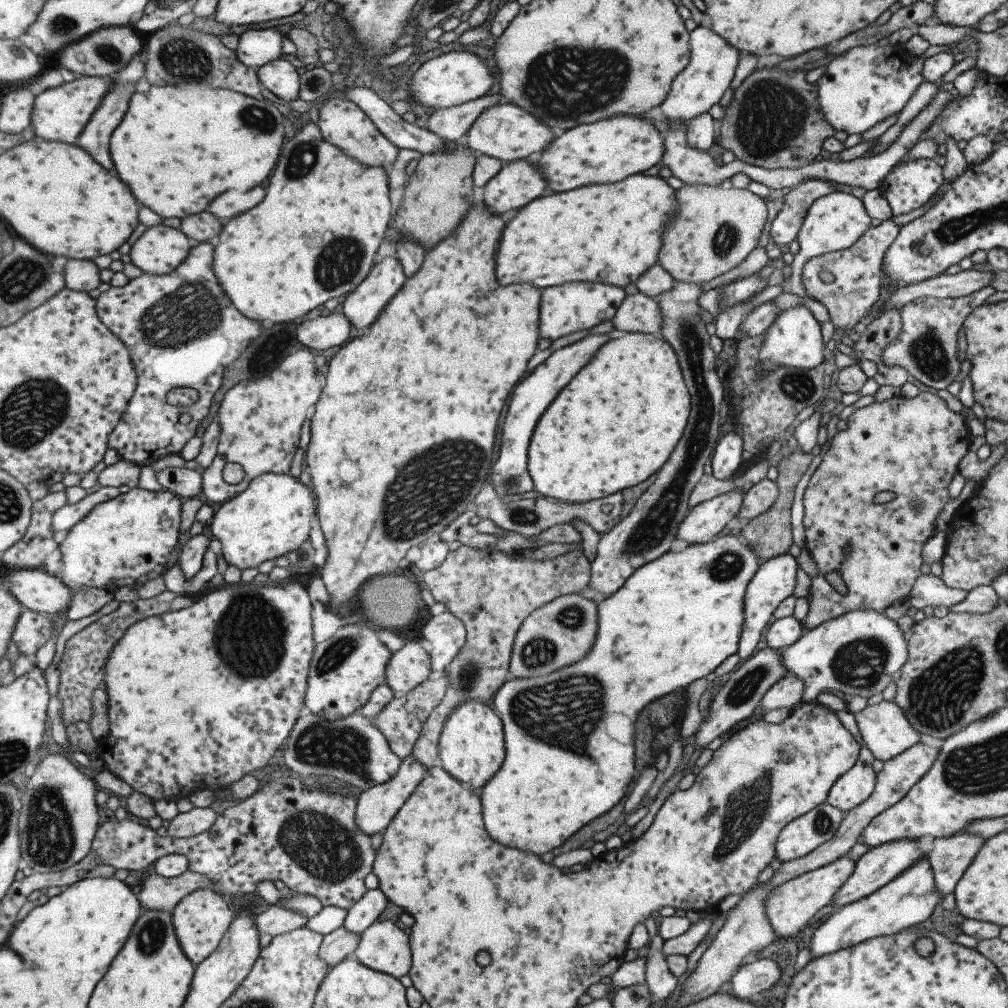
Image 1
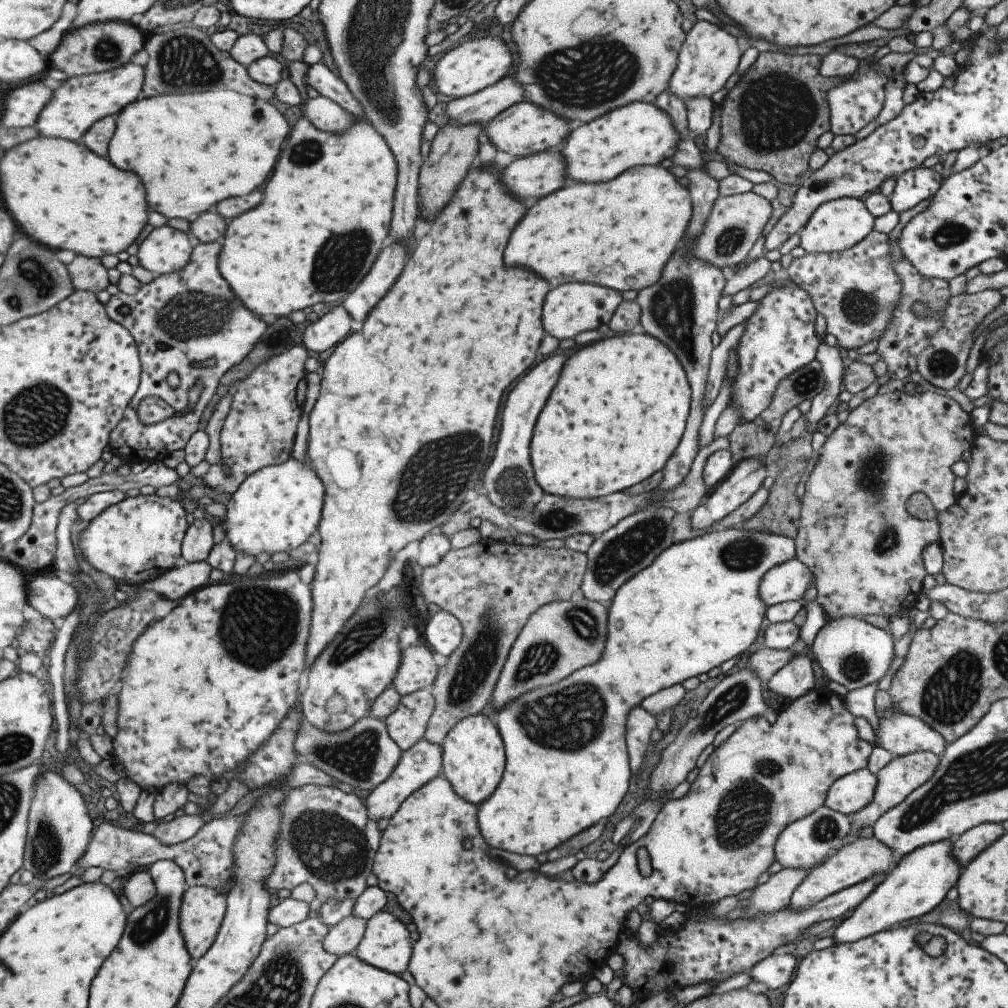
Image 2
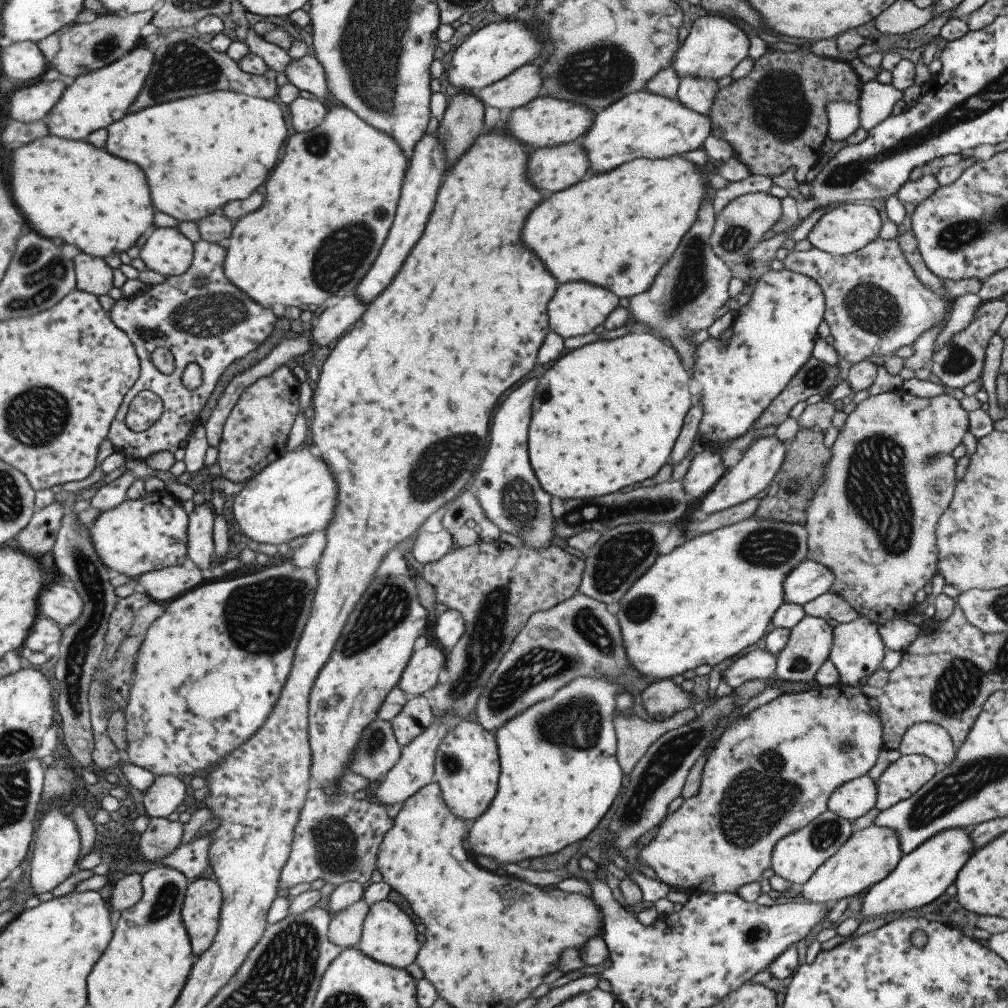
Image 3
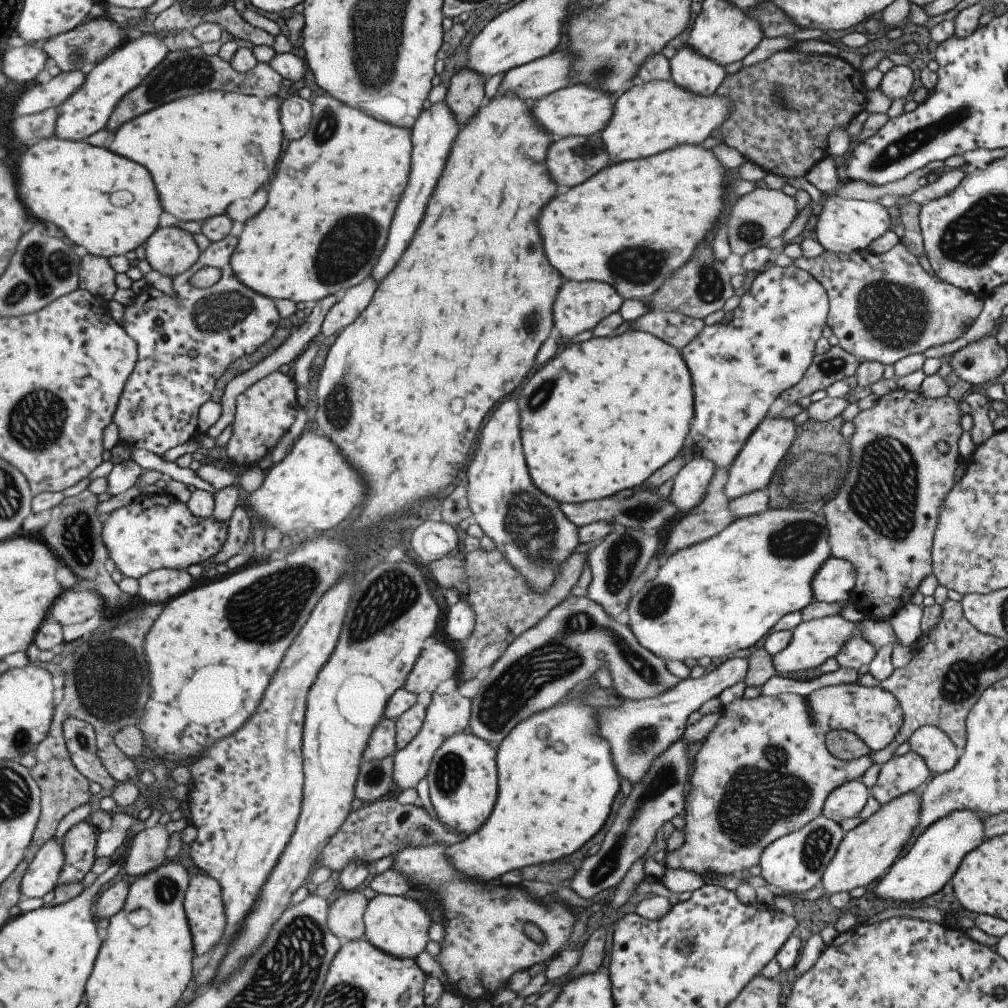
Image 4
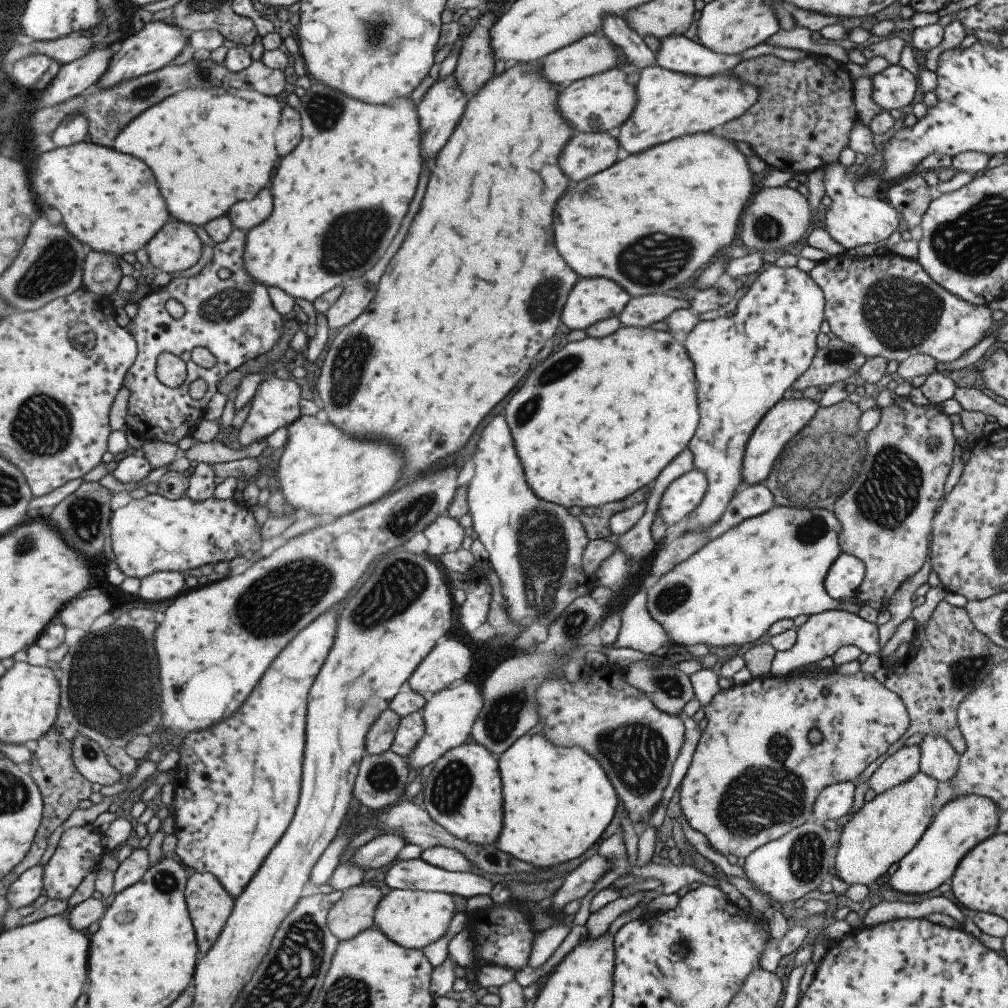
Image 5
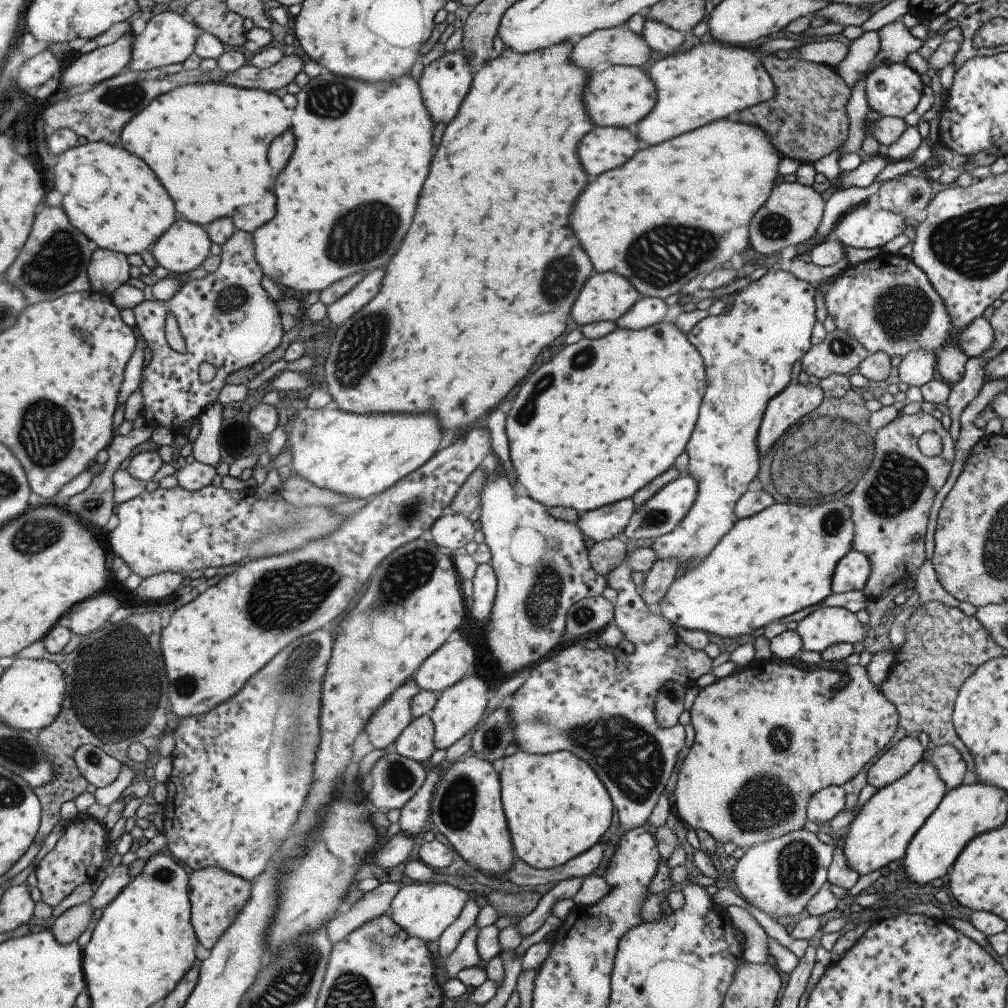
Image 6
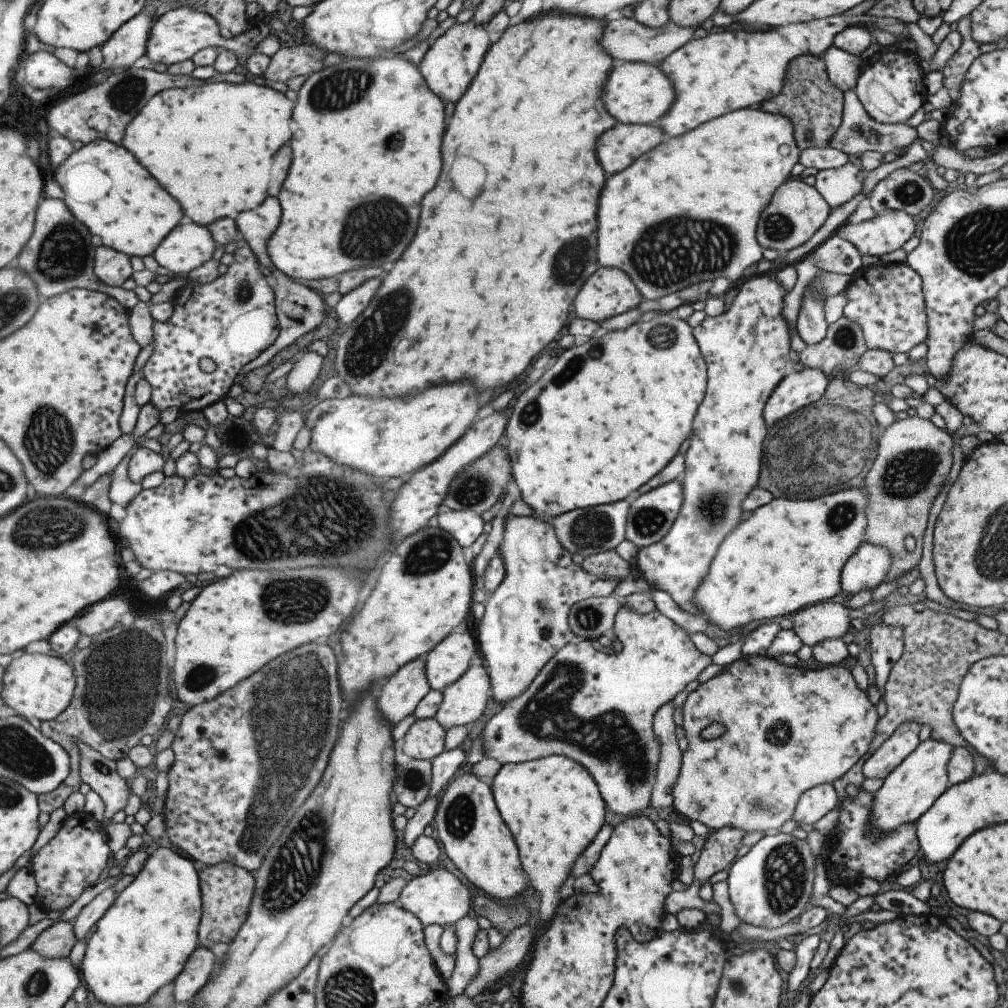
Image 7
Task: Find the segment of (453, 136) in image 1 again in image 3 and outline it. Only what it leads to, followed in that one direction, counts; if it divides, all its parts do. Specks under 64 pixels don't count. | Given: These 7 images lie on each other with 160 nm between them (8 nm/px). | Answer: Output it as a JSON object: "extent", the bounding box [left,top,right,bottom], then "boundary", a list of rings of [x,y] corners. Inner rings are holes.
{"extent":[475,63,543,114],"boundary":[[[527,63],[516,68],[508,75],[505,75],[501,80],[478,90],[475,96],[484,104],[484,106],[498,108],[502,114],[504,114],[517,107],[525,106],[525,104],[531,102],[534,98],[543,96],[543,93],[540,68],[535,64]]]}

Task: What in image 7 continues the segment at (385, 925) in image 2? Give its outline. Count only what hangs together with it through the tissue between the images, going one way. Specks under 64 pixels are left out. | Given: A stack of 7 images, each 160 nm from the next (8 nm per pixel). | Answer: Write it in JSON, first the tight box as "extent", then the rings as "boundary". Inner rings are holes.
{"extent":[397,868,472,929],"boundary":[[[433,868],[427,872],[419,873],[411,878],[401,890],[397,901],[398,908],[409,912],[421,922],[422,927],[433,924],[436,929],[453,926],[457,920],[464,918],[471,908],[472,901],[469,898],[467,888],[445,868]]]}

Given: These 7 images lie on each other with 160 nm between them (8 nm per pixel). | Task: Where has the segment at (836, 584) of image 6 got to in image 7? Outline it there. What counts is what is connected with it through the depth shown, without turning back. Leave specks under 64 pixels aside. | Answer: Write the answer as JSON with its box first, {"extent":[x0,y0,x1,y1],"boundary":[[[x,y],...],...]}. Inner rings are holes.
{"extent":[839,543,889,595],"boundary":[[[862,543],[843,564],[839,574],[840,590],[855,595],[861,590],[873,591],[889,570],[889,552],[881,546]]]}

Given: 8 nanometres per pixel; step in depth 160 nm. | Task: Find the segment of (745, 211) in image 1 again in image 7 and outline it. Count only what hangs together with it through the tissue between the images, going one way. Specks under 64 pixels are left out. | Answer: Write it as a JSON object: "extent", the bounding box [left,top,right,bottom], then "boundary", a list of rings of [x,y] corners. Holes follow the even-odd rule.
{"extent":[757,178,830,254],"boundary":[[[791,178],[781,184],[757,220],[757,244],[764,249],[773,249],[778,254],[794,249],[807,242],[830,214],[827,202],[817,193],[814,186]]]}

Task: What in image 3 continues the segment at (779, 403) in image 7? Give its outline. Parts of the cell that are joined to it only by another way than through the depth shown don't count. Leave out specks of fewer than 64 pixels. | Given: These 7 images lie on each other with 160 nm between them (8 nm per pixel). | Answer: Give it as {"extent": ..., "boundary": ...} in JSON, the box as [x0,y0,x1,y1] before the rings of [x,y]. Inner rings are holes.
{"extent":[699,435,784,515],"boundary":[[[773,435],[755,439],[742,452],[741,459],[737,464],[732,468],[726,469],[721,478],[713,485],[713,488],[705,496],[702,496],[699,509],[708,515],[755,498],[757,493],[763,492],[777,470],[779,470],[784,454],[783,442],[777,440]]]}

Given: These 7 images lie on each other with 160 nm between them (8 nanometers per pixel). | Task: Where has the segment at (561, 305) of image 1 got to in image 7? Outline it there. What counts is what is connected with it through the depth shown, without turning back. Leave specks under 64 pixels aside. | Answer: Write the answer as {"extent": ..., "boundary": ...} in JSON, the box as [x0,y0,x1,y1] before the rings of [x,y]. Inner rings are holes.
{"extent":[573,267,643,322],"boundary":[[[598,267],[589,278],[584,281],[573,300],[573,314],[576,318],[594,322],[603,322],[607,318],[617,316],[627,310],[636,308],[643,299],[633,282],[621,272],[619,268]]]}

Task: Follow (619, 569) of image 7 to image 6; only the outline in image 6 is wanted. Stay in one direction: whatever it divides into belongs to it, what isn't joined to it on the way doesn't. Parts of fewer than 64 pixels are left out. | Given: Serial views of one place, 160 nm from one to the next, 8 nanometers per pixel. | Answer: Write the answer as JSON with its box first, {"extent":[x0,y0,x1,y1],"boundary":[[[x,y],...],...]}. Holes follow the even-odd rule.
{"extent":[588,536,626,578],"boundary":[[[618,536],[595,542],[588,548],[589,565],[597,575],[604,578],[621,564],[626,552],[624,543],[622,537]]]}

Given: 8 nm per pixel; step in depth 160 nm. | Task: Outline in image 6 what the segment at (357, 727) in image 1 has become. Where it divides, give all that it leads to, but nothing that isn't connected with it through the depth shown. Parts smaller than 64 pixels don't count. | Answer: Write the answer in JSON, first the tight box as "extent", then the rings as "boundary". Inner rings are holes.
{"extent":[364,676,420,749],"boundary":[[[411,676],[371,714],[364,729],[373,749],[387,748],[394,744],[403,728],[412,722],[409,702],[418,691],[420,689]]]}

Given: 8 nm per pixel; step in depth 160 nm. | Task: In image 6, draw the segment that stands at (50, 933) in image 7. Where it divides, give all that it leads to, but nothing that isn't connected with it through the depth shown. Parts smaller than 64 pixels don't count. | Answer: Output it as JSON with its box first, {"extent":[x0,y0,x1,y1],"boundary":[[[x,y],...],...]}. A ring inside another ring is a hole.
{"extent":[50,901,95,944],"boundary":[[[90,901],[72,907],[58,918],[53,919],[50,930],[57,936],[57,940],[63,944],[72,944],[79,940],[80,934],[89,928],[94,910],[95,908],[91,906]]]}

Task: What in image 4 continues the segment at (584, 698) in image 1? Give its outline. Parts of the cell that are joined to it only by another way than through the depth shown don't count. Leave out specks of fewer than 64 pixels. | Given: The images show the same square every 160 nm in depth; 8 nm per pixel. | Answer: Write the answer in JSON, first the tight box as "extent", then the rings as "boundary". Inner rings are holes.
{"extent":[444,508,830,880],"boundary":[[[767,508],[759,514],[751,516],[735,518],[731,524],[728,524],[721,532],[715,536],[701,541],[700,543],[691,545],[690,547],[681,549],[673,554],[663,558],[658,566],[657,574],[652,580],[643,584],[636,594],[630,597],[628,605],[626,606],[627,614],[629,615],[629,628],[637,642],[650,650],[655,656],[661,660],[671,659],[685,660],[685,658],[727,658],[737,650],[745,650],[749,646],[753,646],[760,638],[763,638],[771,627],[787,613],[800,612],[802,608],[811,604],[814,600],[812,595],[812,588],[810,585],[813,575],[817,569],[830,557],[830,546],[828,545],[828,530],[826,527],[826,520],[822,513],[814,513],[807,509],[794,508]],[[577,694],[575,699],[565,702],[565,704],[553,705],[547,710],[535,713],[529,718],[526,718],[519,724],[516,724],[509,734],[498,744],[496,748],[496,779],[497,779],[497,794],[496,801],[491,809],[490,815],[487,820],[477,829],[477,832],[466,836],[463,840],[447,845],[444,850],[444,855],[449,861],[449,864],[458,870],[462,875],[469,879],[477,880],[491,880],[497,879],[501,874],[505,874],[508,870],[524,869],[534,865],[545,865],[555,862],[558,858],[569,856],[575,850],[579,850],[587,840],[595,836],[601,826],[605,824],[607,816],[609,816],[609,808],[611,802],[615,798],[615,794],[619,790],[619,776],[613,766],[609,745],[603,742],[596,733],[596,716],[594,715],[595,708],[581,703],[580,694]]]}

